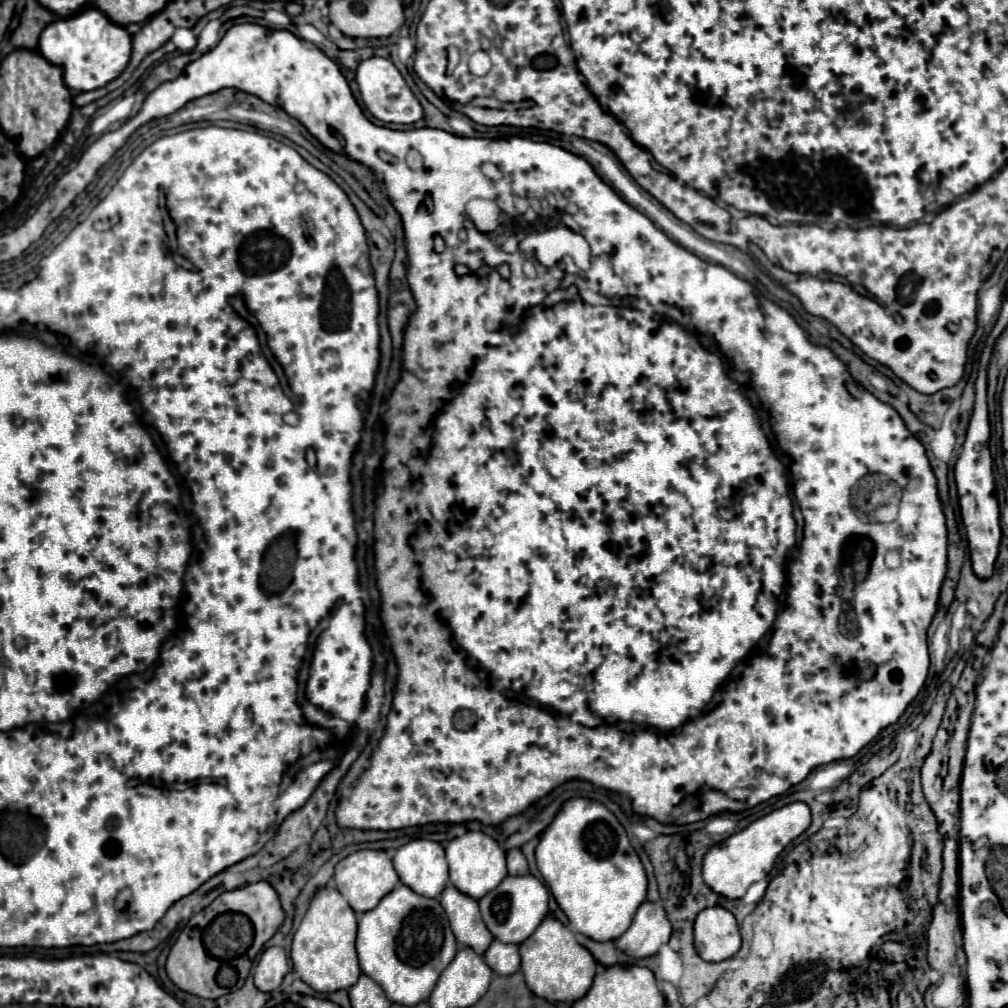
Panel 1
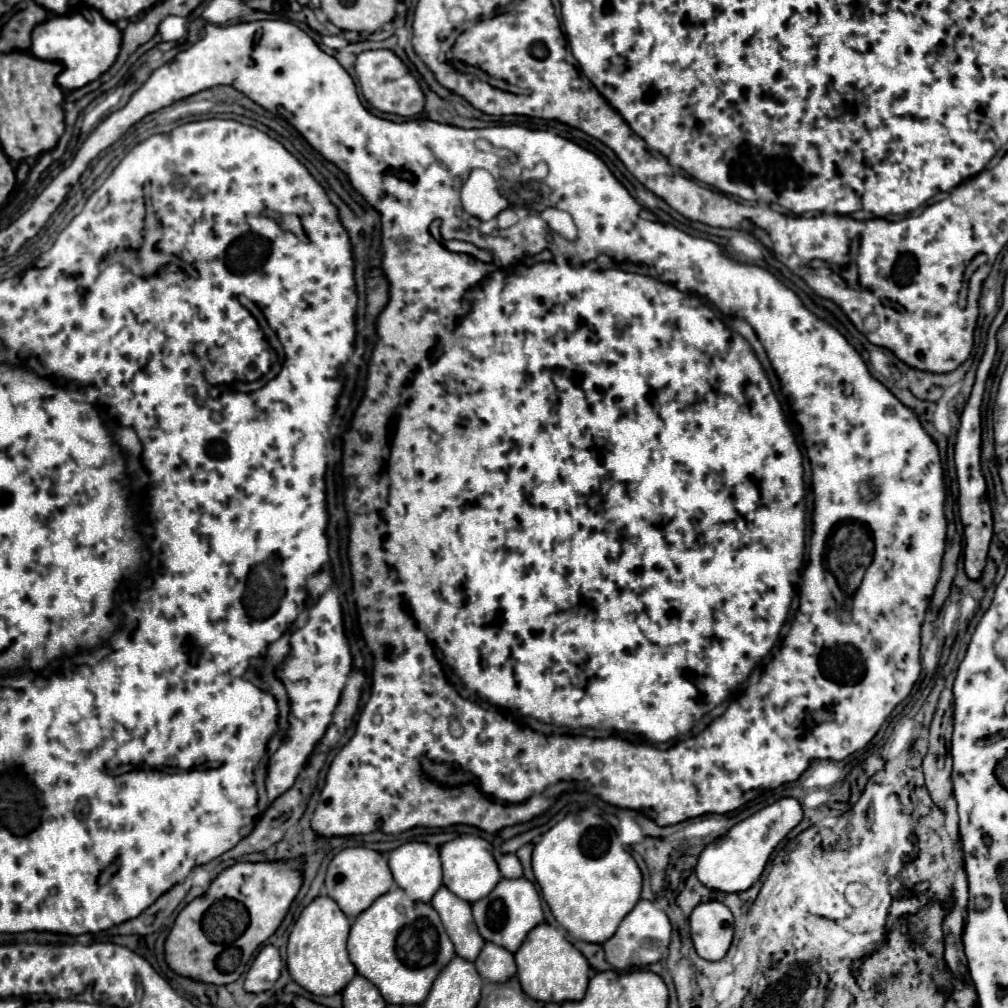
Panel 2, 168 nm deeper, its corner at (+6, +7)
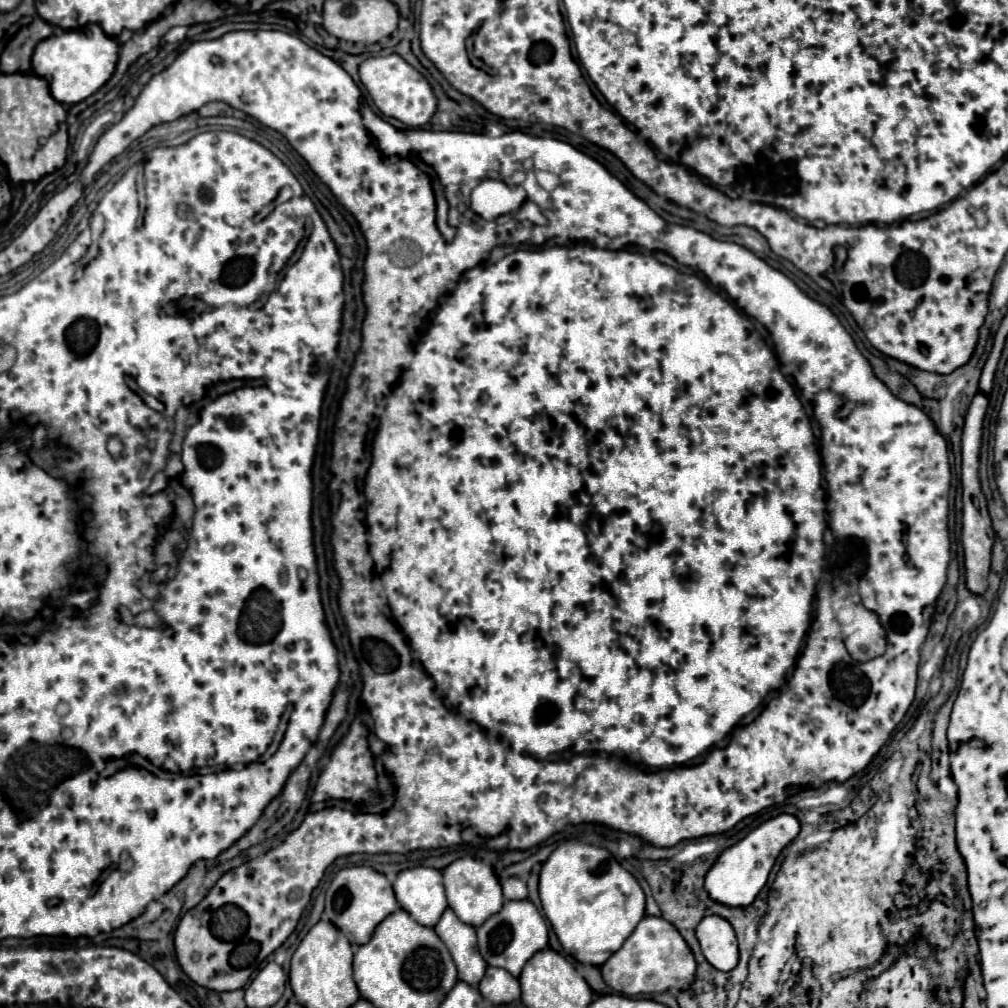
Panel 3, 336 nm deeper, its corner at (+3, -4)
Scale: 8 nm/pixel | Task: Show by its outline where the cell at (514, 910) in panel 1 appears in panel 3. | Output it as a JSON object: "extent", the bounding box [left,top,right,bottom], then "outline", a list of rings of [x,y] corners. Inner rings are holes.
{"extent":[477,900,547,978],"outline":[[[505,900],[503,908],[477,926],[479,952],[489,966],[507,968],[515,978],[521,974],[525,962],[539,950],[547,948],[547,922],[531,900]]]}

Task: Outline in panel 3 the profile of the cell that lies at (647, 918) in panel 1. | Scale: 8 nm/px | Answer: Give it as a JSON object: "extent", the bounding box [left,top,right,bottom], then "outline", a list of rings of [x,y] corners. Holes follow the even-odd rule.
{"extent":[601,916,695,996],"outline":[[[643,916],[623,946],[601,966],[603,980],[623,996],[651,992],[679,992],[695,978],[695,958],[673,924],[659,916]]]}

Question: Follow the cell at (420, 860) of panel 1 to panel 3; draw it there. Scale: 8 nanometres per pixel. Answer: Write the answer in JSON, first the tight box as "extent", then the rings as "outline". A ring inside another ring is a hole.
{"extent":[393,866,447,926],"outline":[[[415,866],[401,870],[393,882],[397,902],[419,920],[419,924],[435,926],[435,920],[447,908],[441,870]]]}

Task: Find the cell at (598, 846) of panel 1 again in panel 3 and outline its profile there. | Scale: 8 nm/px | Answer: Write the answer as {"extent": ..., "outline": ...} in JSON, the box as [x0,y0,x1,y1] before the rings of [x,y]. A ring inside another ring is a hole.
{"extent":[539,840,645,966],"outline":[[[567,840],[543,862],[539,898],[563,950],[575,960],[601,966],[645,916],[645,894],[631,872],[599,844]]]}

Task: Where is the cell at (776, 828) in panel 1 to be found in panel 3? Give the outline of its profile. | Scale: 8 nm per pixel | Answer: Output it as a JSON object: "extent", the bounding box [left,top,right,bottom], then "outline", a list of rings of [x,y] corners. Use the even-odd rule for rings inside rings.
{"extent":[705,814,799,906],"outline":[[[779,814],[755,830],[751,830],[743,840],[723,850],[711,870],[705,876],[705,892],[711,900],[725,906],[749,906],[767,882],[767,876],[775,864],[779,852],[799,834],[799,820],[793,814]]]}

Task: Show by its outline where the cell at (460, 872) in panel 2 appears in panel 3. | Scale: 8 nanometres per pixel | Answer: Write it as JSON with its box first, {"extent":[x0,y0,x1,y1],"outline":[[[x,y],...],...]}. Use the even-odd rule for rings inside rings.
{"extent":[443,856,503,926],"outline":[[[471,856],[457,858],[443,870],[443,884],[445,884],[449,908],[465,924],[479,926],[479,924],[483,924],[483,920],[487,920],[487,916],[499,912],[499,908],[503,906],[503,892],[499,888],[499,880],[497,880],[493,868],[483,860],[477,860]]]}

